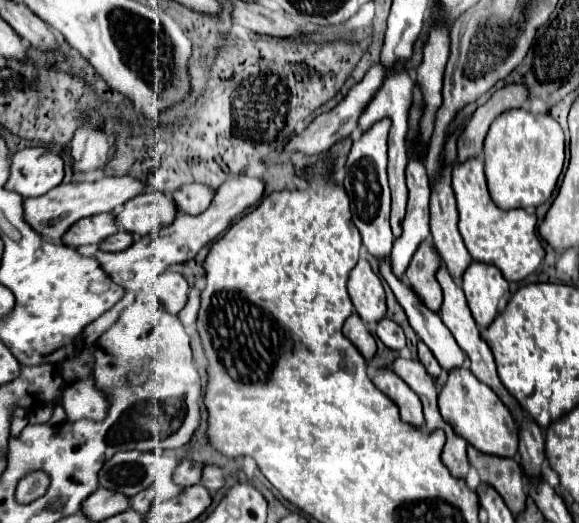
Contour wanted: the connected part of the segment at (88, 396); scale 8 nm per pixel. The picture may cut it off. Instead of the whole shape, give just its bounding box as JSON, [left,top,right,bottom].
[64,376,108,422]

